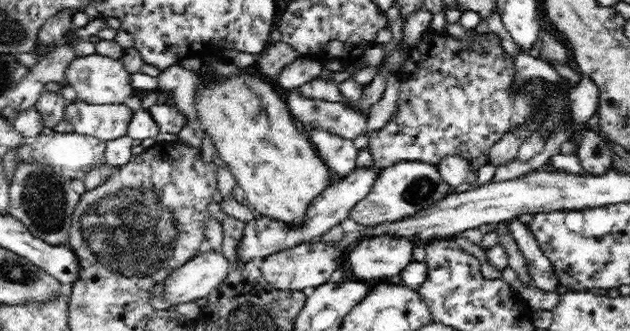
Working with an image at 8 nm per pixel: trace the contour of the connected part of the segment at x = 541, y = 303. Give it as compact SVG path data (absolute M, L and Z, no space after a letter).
M509 266L503 270L501 279L509 283L509 286L517 292L519 299L530 312L538 310L552 311L559 304L559 293L544 291L536 286L523 284Z

